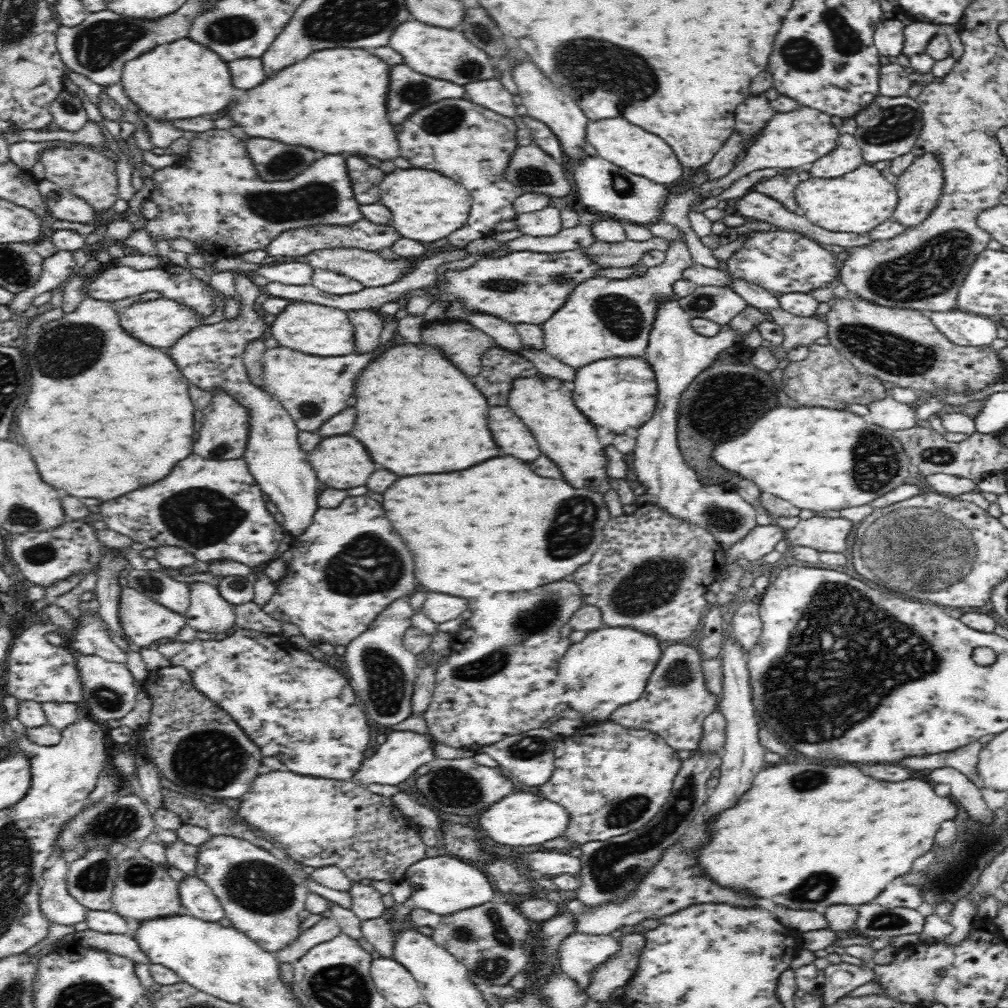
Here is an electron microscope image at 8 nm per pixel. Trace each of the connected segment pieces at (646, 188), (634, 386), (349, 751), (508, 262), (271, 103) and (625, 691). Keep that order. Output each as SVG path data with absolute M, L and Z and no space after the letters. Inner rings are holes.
M598 154L588 155L580 162L575 168L574 180L581 205L586 211L606 215L620 222L628 221L639 225L652 226L658 222L664 222L658 208L664 202L664 197L669 194L665 184L658 184L644 176L628 172Z
M608 358L596 360L594 364L587 364L577 370L572 396L575 405L584 416L588 416L588 420L592 420L592 424L622 434L628 428L640 428L641 424L652 418L657 403L658 384L655 371L647 359Z
M240 628L222 640L173 641L159 645L157 650L171 659L172 666L186 668L195 688L223 708L260 747L264 757L280 756L286 770L300 772L302 776L328 776L350 781L356 768L360 768L370 742L372 724L362 710L363 705L356 705L359 700L352 685L334 664L328 663L328 656L327 661L322 662L281 634Z
M583 248L576 250L567 250L564 252L532 252L532 251L512 251L501 257L482 257L466 270L448 270L446 276L446 284L440 284L440 298L438 302L454 302L458 298L464 300L466 310L470 312L482 312L498 316L511 324L520 324L520 322L528 322L528 324L544 324L544 320L548 320L548 316L552 316L552 312L556 312L556 308L560 308L560 304L564 304L568 294L576 288L577 284L582 284L584 280L598 277L598 270L602 266L592 261L588 257L588 253Z
M320 50L252 88L246 102L232 106L230 116L248 136L308 146L326 154L354 152L392 160L400 156L400 150L396 132L388 122L388 112L384 112L388 68L384 60L368 50Z
M602 627L587 632L560 660L558 674L568 692L566 704L582 712L586 718L608 718L618 706L630 704L642 696L662 652L656 639L628 627Z

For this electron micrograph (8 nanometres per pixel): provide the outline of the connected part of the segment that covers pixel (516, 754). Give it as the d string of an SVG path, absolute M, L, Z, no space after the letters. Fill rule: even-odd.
M535 728L514 736L507 736L477 751L489 754L502 768L506 768L518 788L537 788L547 783L555 771L556 740L560 738L548 728Z

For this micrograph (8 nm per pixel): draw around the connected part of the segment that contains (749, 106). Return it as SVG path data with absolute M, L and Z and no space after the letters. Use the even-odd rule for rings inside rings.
M750 96L744 104L740 104L740 108L736 108L735 122L738 122L740 132L756 134L777 113L766 96Z

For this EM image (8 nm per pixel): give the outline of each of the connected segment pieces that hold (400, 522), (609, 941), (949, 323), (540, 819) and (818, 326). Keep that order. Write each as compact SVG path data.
M512 456L492 458L462 472L398 478L382 494L382 506L416 556L416 580L426 590L452 594L458 599L464 596L466 600L496 592L532 590L540 584L570 578L596 554L603 528L611 517L603 494L542 478L530 470L530 464Z
M571 936L560 951L560 968L584 989L590 984L591 972L620 950L619 939L612 936Z
M958 308L927 314L937 331L957 347L989 347L997 340L997 322L989 317L960 312Z
M518 790L505 796L500 804L488 808L480 816L480 828L488 835L489 839L508 844L508 846L532 846L532 844L543 844L546 840L558 838L568 826L568 810L564 806L558 806L554 802L544 800L536 792L530 790Z
M772 308L766 313L769 319L782 326L784 341L781 346L787 353L800 346L812 345L819 337L827 337L827 325L822 317L796 316L782 308Z

